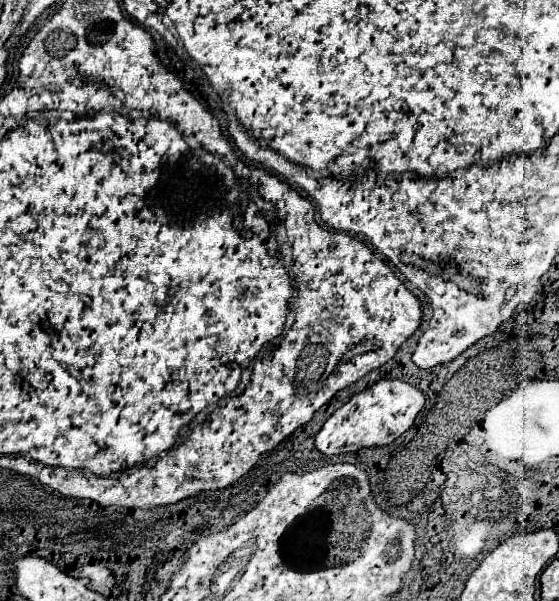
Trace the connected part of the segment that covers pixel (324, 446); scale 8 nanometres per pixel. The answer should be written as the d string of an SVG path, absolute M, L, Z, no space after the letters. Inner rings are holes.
M379 380L371 388L355 394L345 406L335 410L315 436L315 448L323 456L357 452L361 448L387 446L409 430L425 404L425 396L415 386L401 380Z

